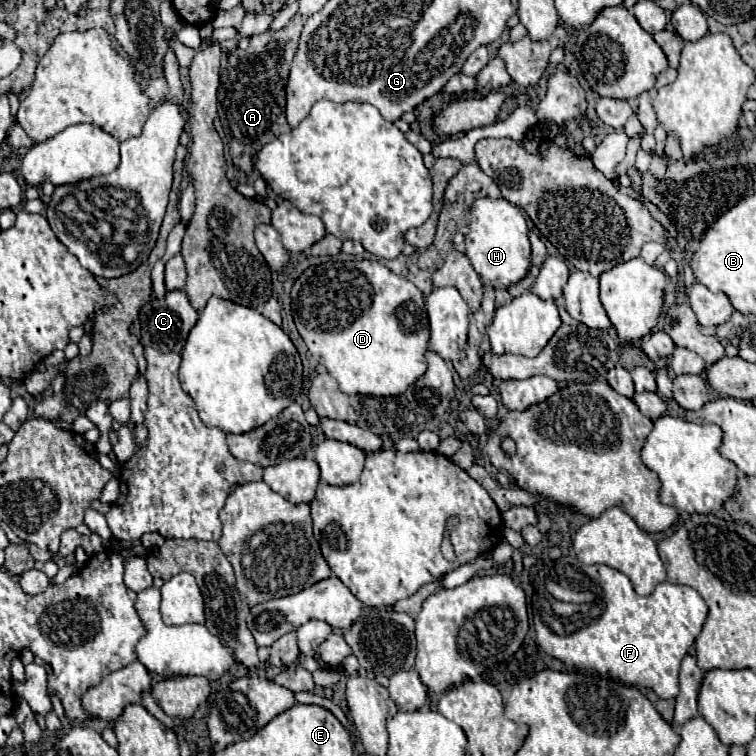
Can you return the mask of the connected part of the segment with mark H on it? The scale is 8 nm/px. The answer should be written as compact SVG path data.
M478 197L470 207L470 225L466 235L466 257L470 259L476 273L484 283L498 285L506 289L508 285L520 281L530 267L530 241L528 225L522 211L506 199Z

